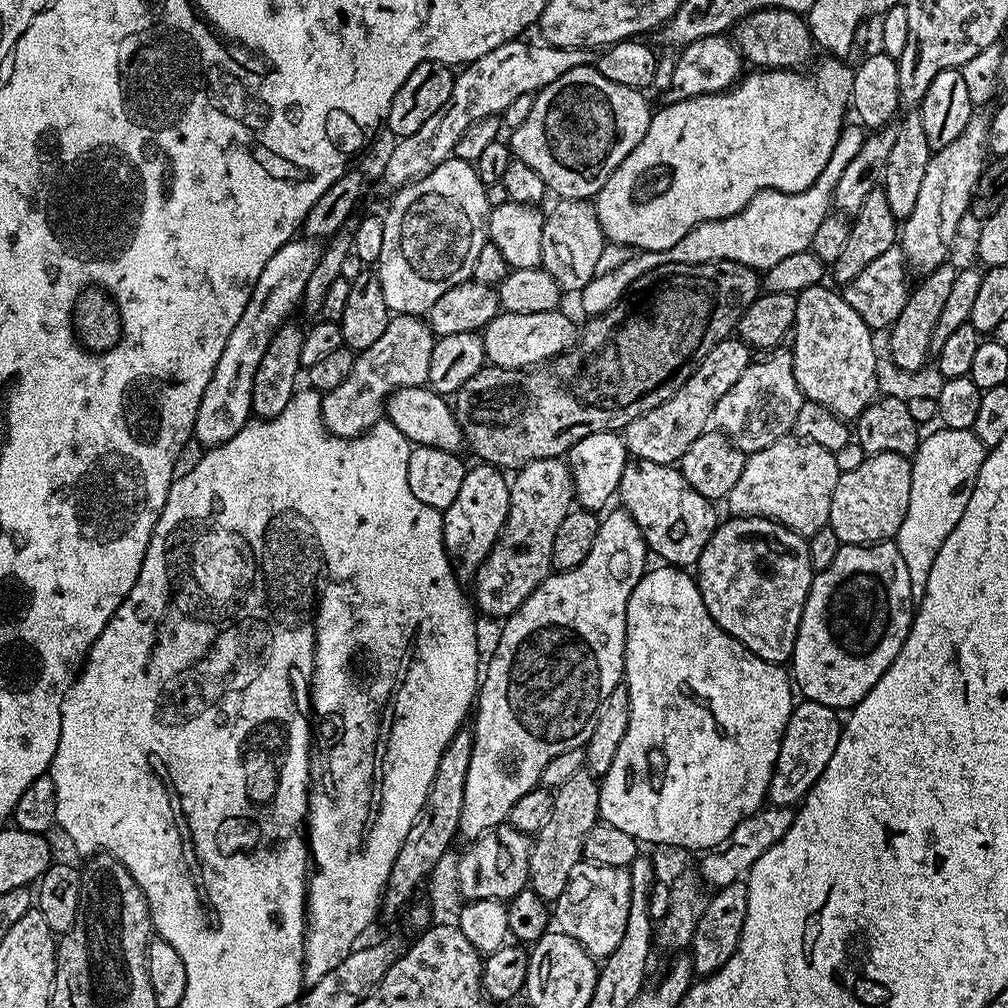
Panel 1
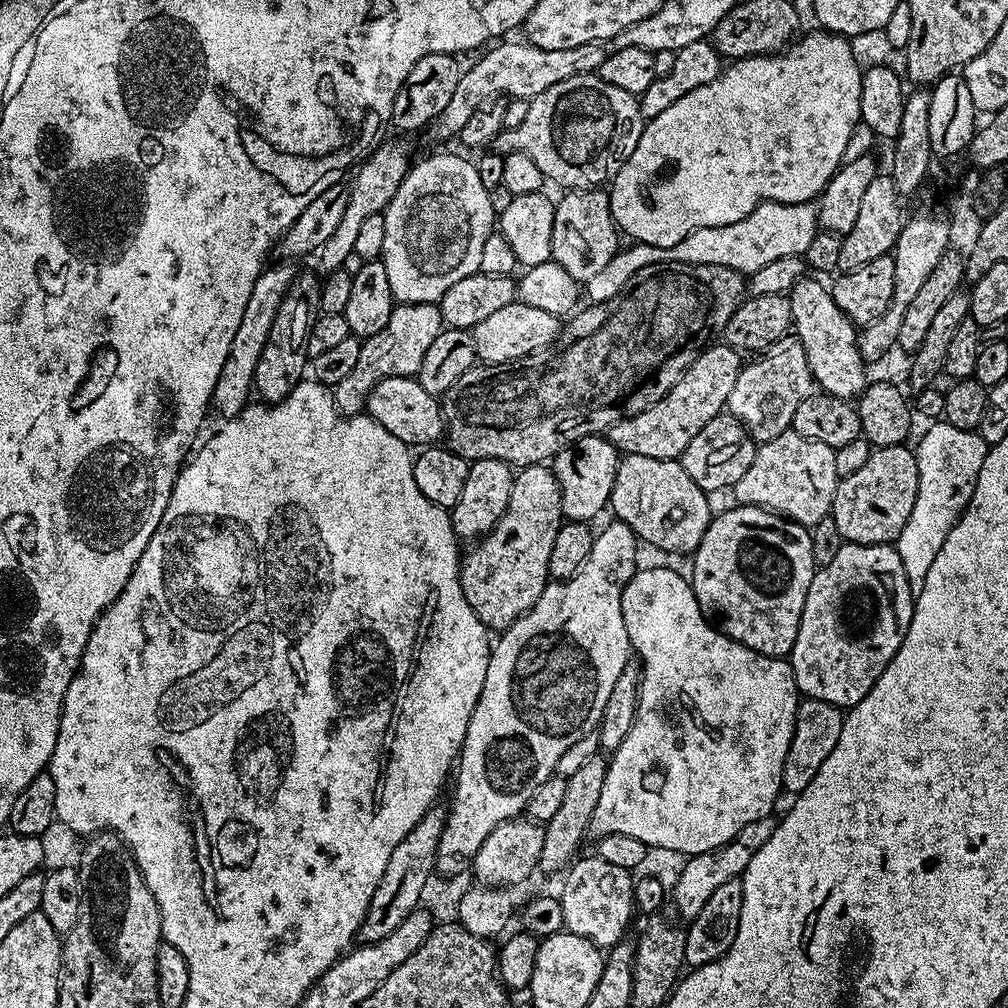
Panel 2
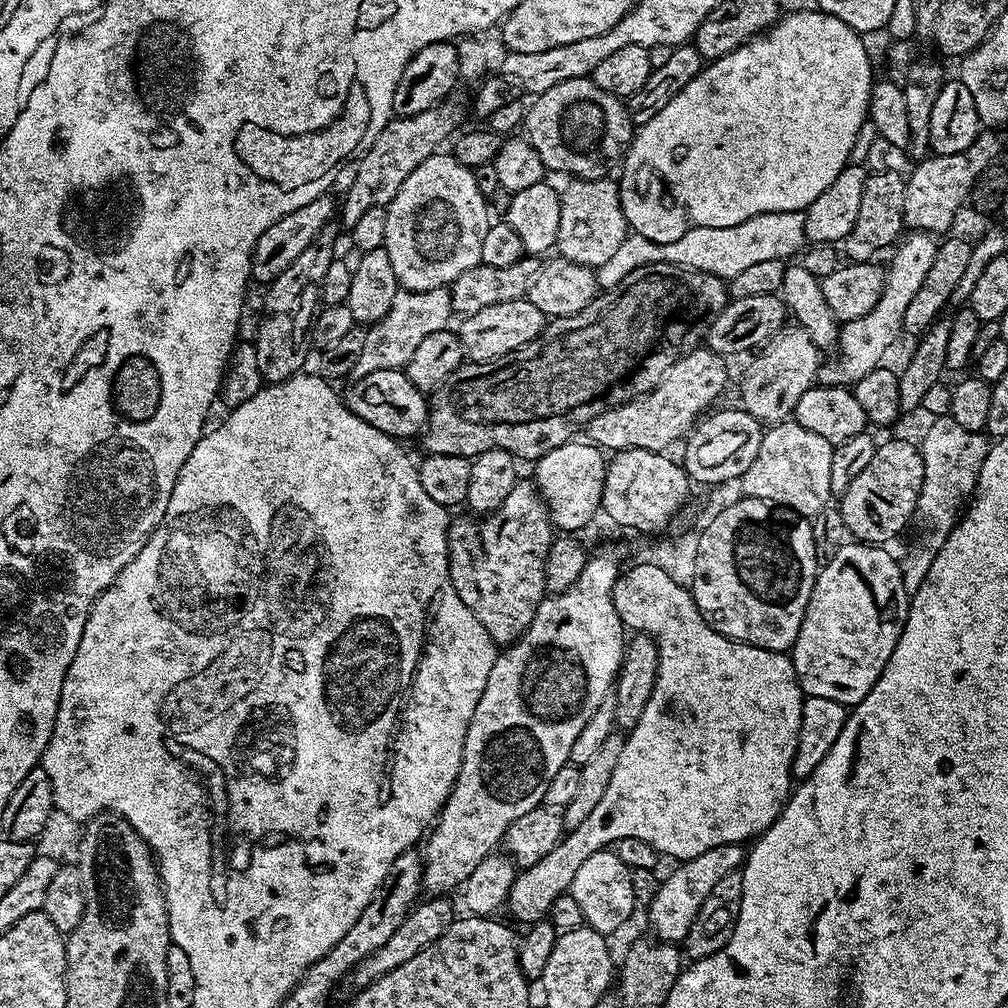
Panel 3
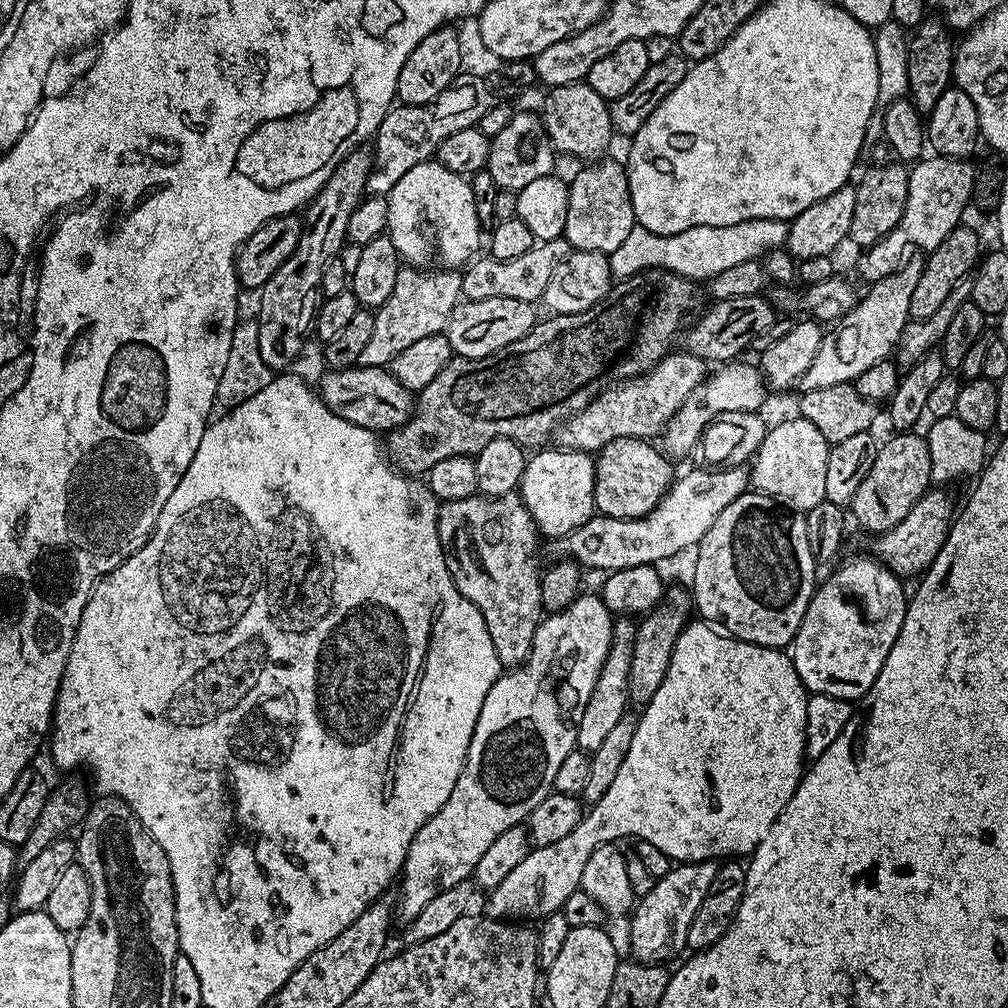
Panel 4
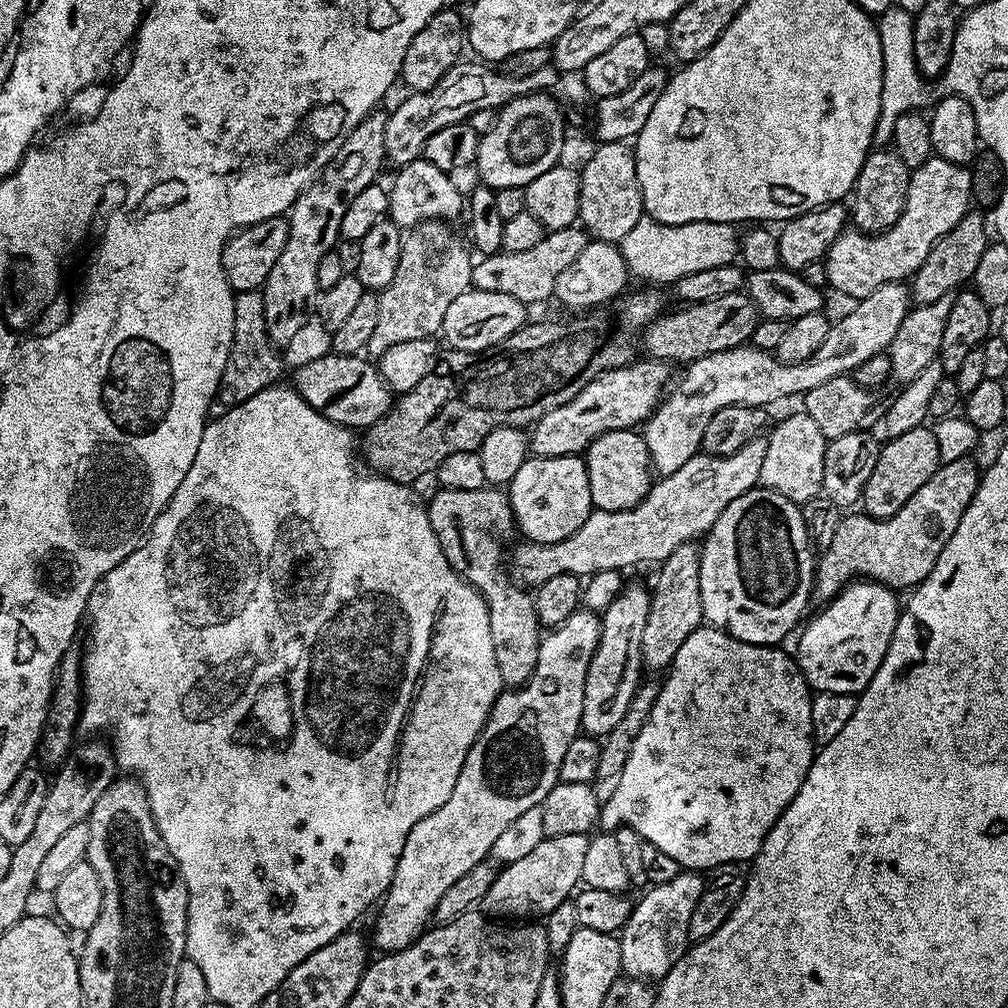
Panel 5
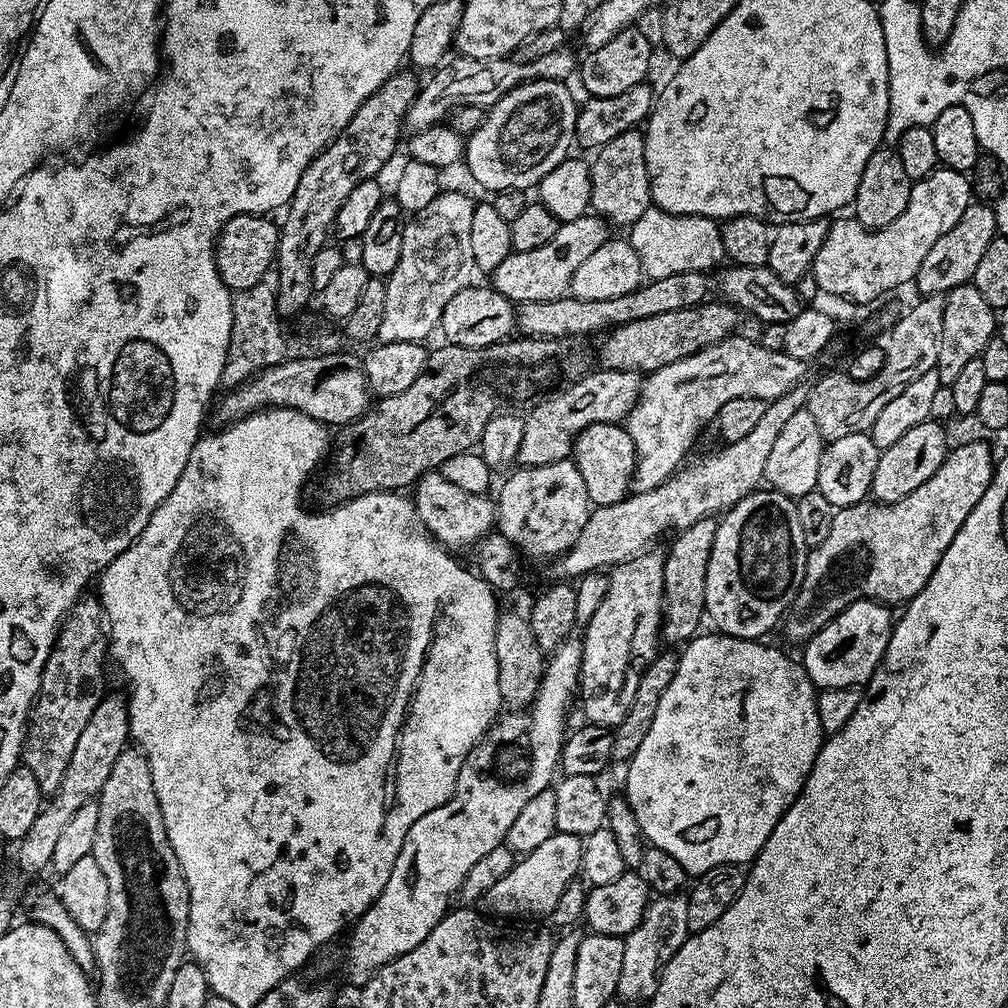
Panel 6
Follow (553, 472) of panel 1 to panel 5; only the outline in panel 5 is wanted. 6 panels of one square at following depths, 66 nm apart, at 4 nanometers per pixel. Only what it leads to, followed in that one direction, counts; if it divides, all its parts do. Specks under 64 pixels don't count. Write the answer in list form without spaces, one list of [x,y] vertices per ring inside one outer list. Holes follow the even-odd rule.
[[[485,486],[476,490],[448,489],[441,487],[437,491],[438,492],[433,494],[432,500],[429,499],[427,501],[430,526],[434,526],[434,534],[442,546],[442,550],[446,554],[450,566],[453,570],[460,573],[464,578],[465,584],[476,589],[476,591],[480,593],[480,597],[486,602],[488,613],[490,614],[490,638],[494,642],[494,658],[498,658],[498,674],[500,675],[501,681],[508,686],[522,685],[534,674],[534,666],[538,662],[538,650],[540,649],[540,642],[542,639],[542,625],[538,618],[538,614],[534,610],[534,602],[532,601],[533,593],[525,590],[521,585],[517,584],[516,581],[512,579],[509,569],[506,567],[506,548],[504,552],[504,543],[511,538],[512,532],[514,536],[514,533],[517,531],[516,521],[512,519],[512,507],[508,501],[507,491],[501,490],[496,486]]]

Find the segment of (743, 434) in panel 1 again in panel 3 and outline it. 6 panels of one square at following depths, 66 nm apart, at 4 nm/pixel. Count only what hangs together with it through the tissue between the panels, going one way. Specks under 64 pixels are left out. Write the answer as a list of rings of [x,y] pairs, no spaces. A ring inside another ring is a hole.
[[[781,328],[751,357],[753,360],[744,372],[744,381],[740,384],[741,401],[739,400],[744,411],[768,426],[789,419],[796,411],[798,398],[802,398],[802,394],[806,394],[806,390],[817,383],[818,373],[822,367],[820,356],[821,349],[816,347],[804,328]]]

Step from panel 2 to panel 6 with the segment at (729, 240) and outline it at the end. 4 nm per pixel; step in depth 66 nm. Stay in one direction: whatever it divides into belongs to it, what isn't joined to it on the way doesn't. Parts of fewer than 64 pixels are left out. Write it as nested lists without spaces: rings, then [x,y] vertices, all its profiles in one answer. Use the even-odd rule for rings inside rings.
[[[652,204],[629,227],[628,241],[638,254],[645,275],[656,279],[676,273],[715,269],[725,259],[720,230],[721,225],[708,216],[674,215]]]

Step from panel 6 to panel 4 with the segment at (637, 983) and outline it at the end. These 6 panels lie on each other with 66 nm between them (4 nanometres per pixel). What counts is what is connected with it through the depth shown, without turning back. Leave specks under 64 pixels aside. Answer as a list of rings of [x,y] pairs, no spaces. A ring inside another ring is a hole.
[[[696,860],[693,864],[677,863],[665,876],[657,879],[650,894],[639,897],[630,916],[632,925],[628,928],[628,940],[632,943],[631,955],[637,961],[663,965],[671,956],[688,948],[690,922],[694,922],[694,914],[698,914],[698,906],[702,906],[702,898],[706,898],[710,882],[714,882],[717,867],[717,861],[714,860]]]

